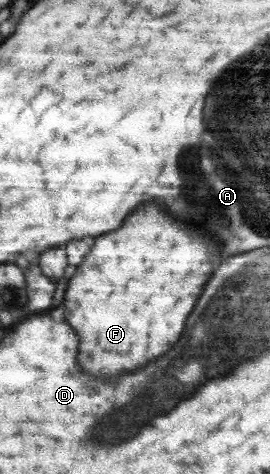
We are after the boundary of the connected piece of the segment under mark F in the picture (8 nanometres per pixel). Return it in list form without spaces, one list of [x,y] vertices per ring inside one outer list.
[[[155,204],[139,206],[139,210],[131,214],[131,224],[123,222],[121,230],[99,236],[65,294],[67,320],[75,330],[79,330],[79,338],[83,338],[83,350],[79,356],[83,358],[83,370],[87,370],[91,378],[115,380],[129,370],[143,368],[147,362],[171,350],[173,344],[179,342],[185,330],[185,320],[193,312],[217,260],[219,248],[215,242],[187,230]]]

